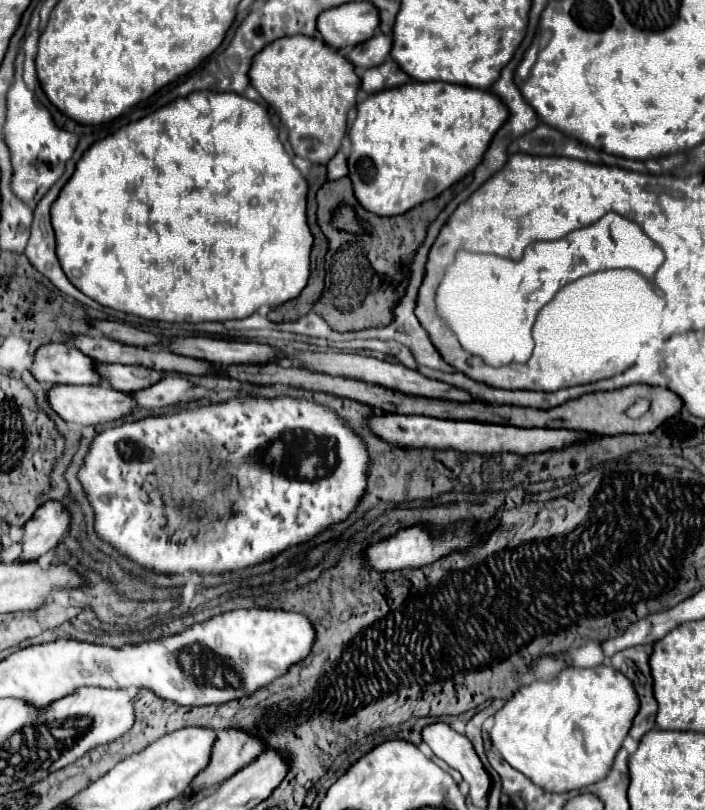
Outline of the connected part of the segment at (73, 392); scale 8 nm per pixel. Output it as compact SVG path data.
M55 384L55 386L49 386L47 388L47 400L49 400L49 406L65 422L81 424L81 426L115 420L115 418L121 418L121 416L129 414L135 408L135 404L133 404L133 400L129 398L127 392L111 390L107 384L105 386L69 386L69 384Z

